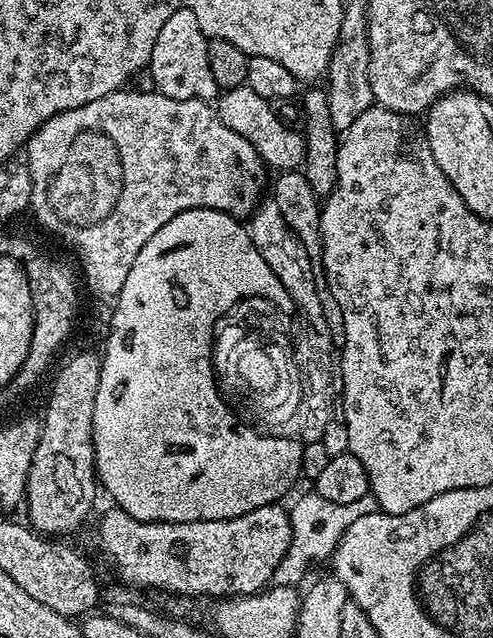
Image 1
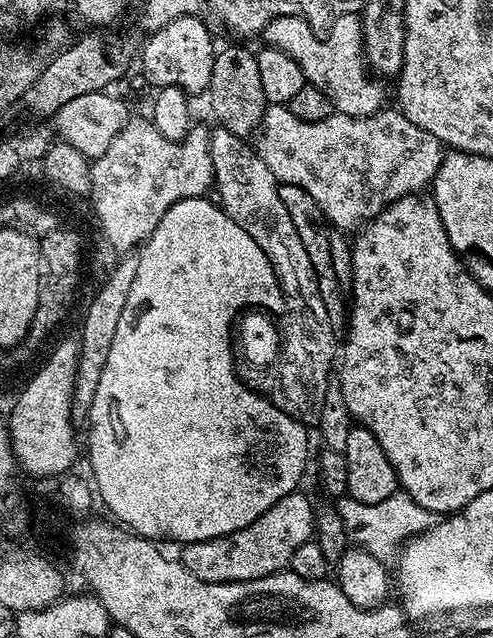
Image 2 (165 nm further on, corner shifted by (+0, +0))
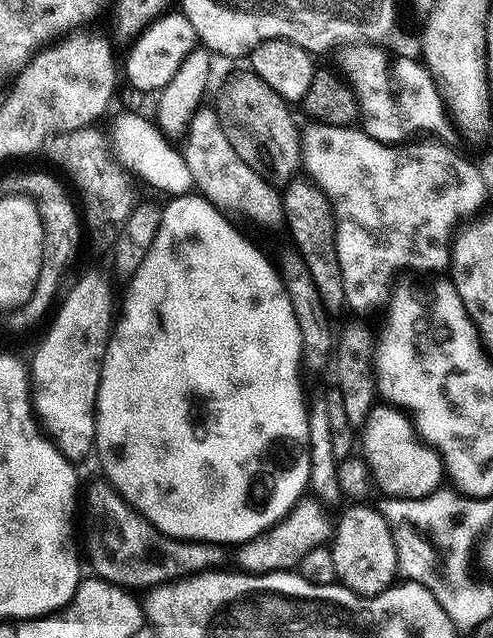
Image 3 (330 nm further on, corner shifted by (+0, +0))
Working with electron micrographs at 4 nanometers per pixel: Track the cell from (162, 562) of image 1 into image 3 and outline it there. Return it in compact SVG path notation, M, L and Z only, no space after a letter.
M301 498L295 508L275 527L262 536L239 545L240 564L247 573L287 572L299 569L306 554L315 548L325 547L334 535L333 517L328 517L329 509L315 498Z

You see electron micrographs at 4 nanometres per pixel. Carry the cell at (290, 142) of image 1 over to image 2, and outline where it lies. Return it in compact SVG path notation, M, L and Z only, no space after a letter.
M268 104L254 140L256 153L270 166L270 174L280 184L302 186L322 210L325 221L345 234L352 234L380 211L403 196L420 194L431 185L446 155L438 138L410 122L399 110L381 110L373 116L347 116L336 112L322 122L302 122L287 106Z

